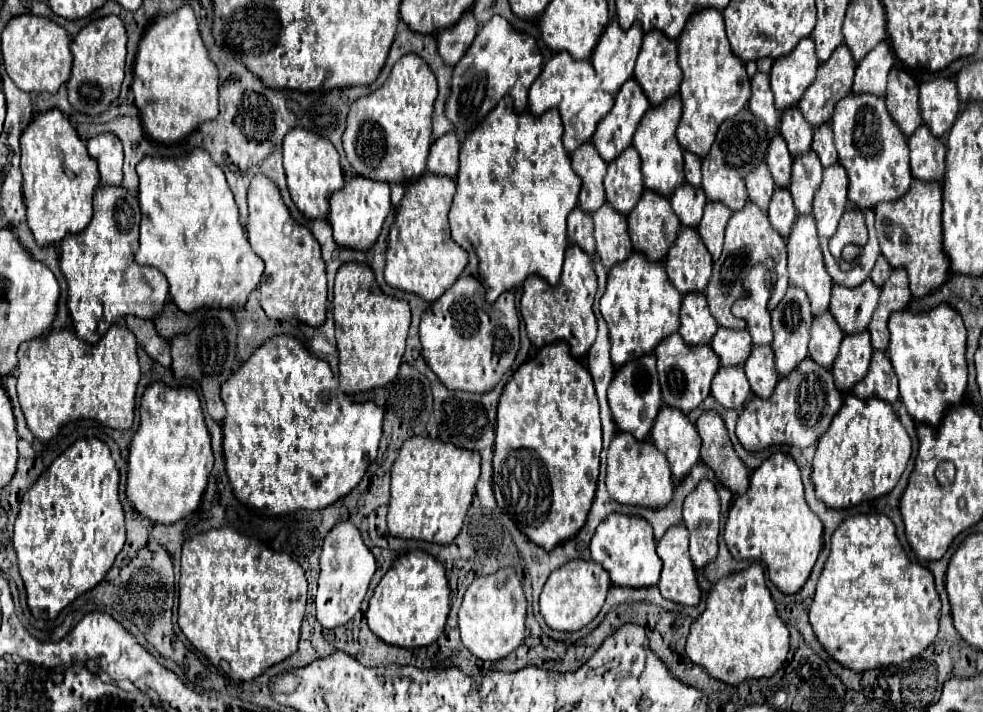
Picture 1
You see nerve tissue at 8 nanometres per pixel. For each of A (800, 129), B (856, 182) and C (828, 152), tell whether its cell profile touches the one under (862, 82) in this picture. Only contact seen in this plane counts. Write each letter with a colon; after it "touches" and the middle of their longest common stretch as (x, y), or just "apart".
A: apart
B: touches (866, 93)
C: apart

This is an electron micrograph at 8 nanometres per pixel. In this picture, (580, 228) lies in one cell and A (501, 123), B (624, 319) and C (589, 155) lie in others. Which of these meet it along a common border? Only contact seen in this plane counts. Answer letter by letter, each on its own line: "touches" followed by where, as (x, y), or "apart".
A: touches (566, 224)
B: apart
C: touches (584, 210)

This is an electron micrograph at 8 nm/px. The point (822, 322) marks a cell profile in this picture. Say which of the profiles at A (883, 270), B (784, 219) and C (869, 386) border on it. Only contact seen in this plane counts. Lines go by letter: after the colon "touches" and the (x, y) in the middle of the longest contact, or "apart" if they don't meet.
A: apart
B: apart
C: apart

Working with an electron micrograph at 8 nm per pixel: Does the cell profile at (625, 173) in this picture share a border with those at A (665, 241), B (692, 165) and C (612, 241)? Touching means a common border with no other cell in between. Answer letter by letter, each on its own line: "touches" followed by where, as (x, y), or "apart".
A: touches (637, 202)
B: apart
C: touches (614, 209)

